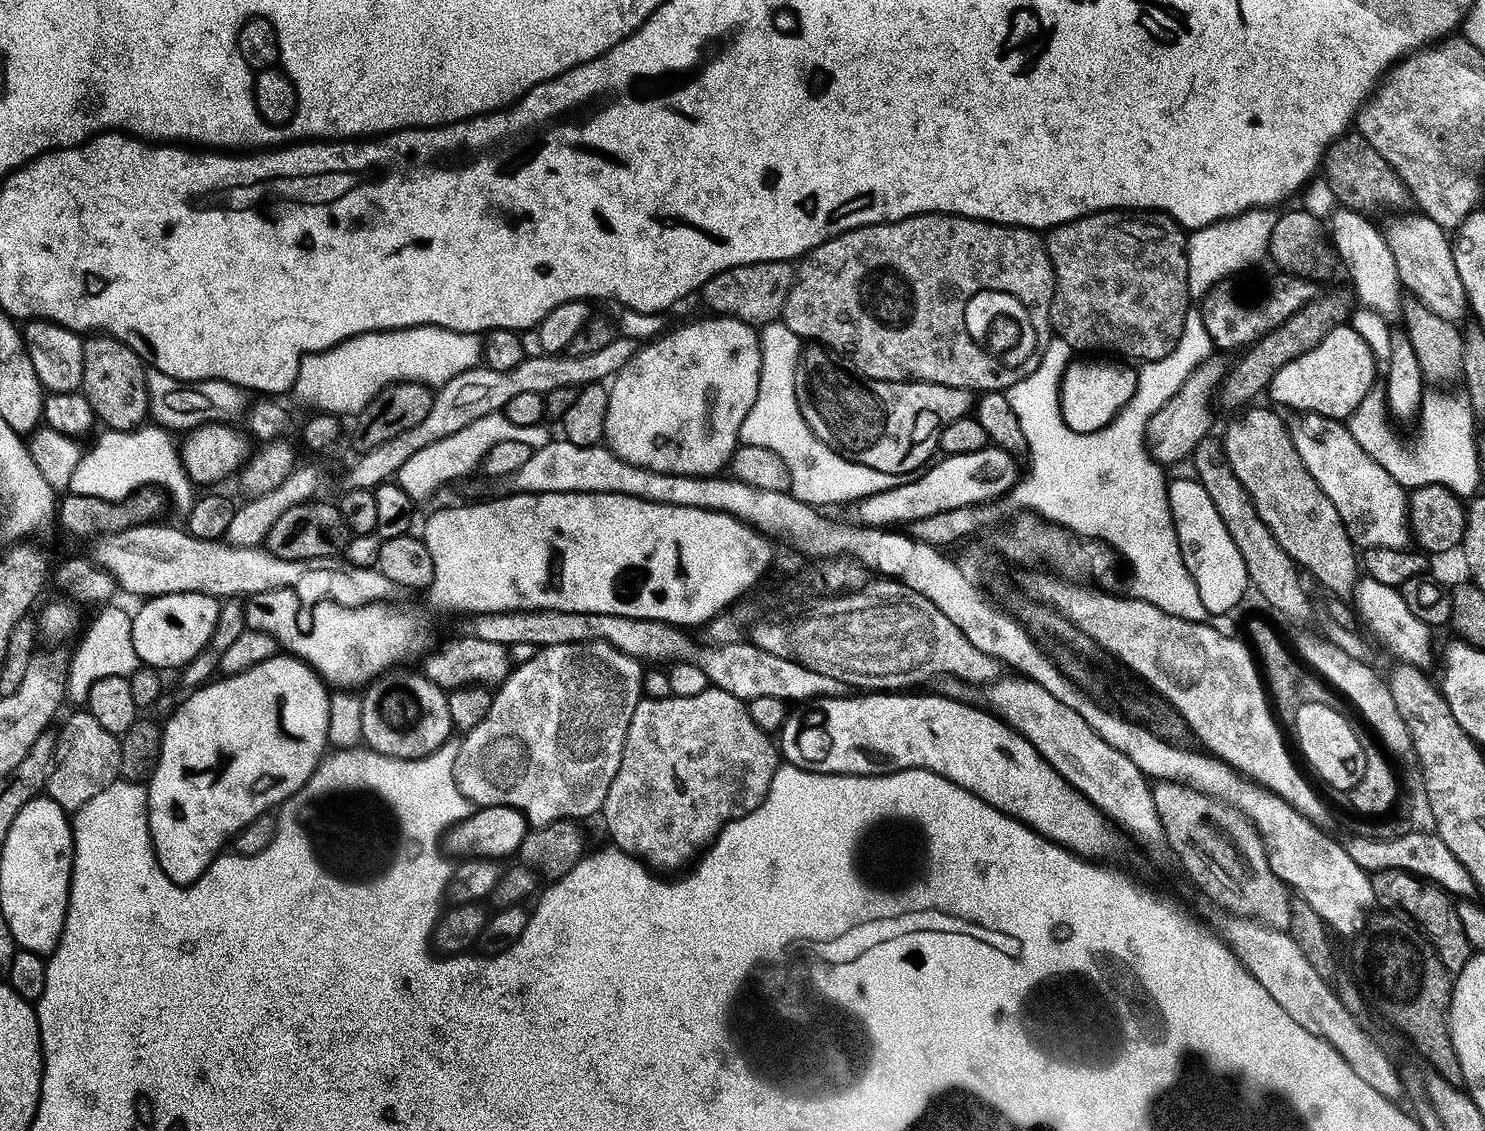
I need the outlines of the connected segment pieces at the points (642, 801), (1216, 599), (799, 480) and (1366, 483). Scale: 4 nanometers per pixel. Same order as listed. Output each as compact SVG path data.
M710 686L706 690L702 690L702 694L693 694L690 698L674 695L657 700L641 698L634 710L634 718L630 718L630 726L626 734L624 753L622 754L622 762L618 766L618 774L614 774L614 782L610 782L610 790L606 790L606 802L602 809L602 817L604 816L604 824L608 827L608 836L612 839L609 841L620 851L625 852L627 856L634 856L636 859L644 861L649 869L659 870L664 874L675 873L672 871L682 867L683 864L689 863L688 865L691 865L729 822L737 820L748 812L753 812L766 798L776 769L782 764L782 759L780 760L779 754L776 753L772 740L773 737L769 733L763 732L758 726L754 726L754 718L750 718L747 703L734 698L734 694L726 694L726 690L721 688Z
M1195 478L1173 479L1168 486L1168 501L1182 562L1194 578L1194 586L1198 586L1202 606L1206 606L1209 617L1235 613L1244 591L1250 588L1246 562L1242 562L1242 554L1238 554L1238 546L1234 546L1234 538L1230 538L1230 530L1226 530L1226 522L1222 522L1210 494Z
M783 319L763 325L759 333L762 370L758 378L758 394L754 398L754 406L750 406L750 414L746 414L740 427L740 444L766 446L766 450L774 450L774 454L786 462L786 470L790 470L791 495L813 506L851 505L865 500L867 496L902 486L906 482L905 477L882 474L870 466L848 460L816 437L806 418L802 418L794 390L796 368L802 355L800 336L794 334Z
M1297 412L1287 421L1287 428L1298 455L1314 480L1334 504L1342 522L1349 532L1352 543L1361 549L1374 546L1390 546L1391 548L1408 548L1410 533L1408 530L1408 502L1405 489L1390 476L1378 462L1370 458L1351 436L1349 425L1342 420L1335 420L1317 412Z

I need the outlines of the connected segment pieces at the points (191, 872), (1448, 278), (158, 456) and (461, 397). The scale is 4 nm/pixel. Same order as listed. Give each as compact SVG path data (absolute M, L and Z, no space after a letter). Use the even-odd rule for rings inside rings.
M277 654L258 662L258 666L250 666L250 670L242 670L233 676L221 675L211 682L187 693L185 700L177 703L174 714L169 720L163 721L160 734L160 761L154 770L151 780L147 781L148 790L148 829L152 839L152 849L161 870L175 884L194 884L199 876L212 865L216 857L225 851L224 843L231 841L246 826L250 826L258 817L279 809L285 800L289 800L302 785L312 777L314 770L326 755L328 742L328 709L329 689L316 671L302 660L297 660L291 654Z
M1396 214L1388 225L1383 225L1384 241L1388 243L1390 254L1394 254L1394 266L1398 270L1403 289L1409 297L1421 300L1434 314L1444 320L1460 322L1466 316L1467 297L1464 295L1462 280L1458 278L1458 268L1454 266L1450 236L1429 216Z
M148 427L133 428L131 432L104 430L96 445L81 455L78 470L74 470L74 478L70 478L67 491L74 496L122 501L140 488L155 486L167 493L171 503L173 500L181 510L191 508L194 485L180 463L177 445L172 445L171 438L162 429Z
M617 335L602 350L585 352L583 354L532 354L521 364L514 366L514 370L490 370L487 366L477 366L458 374L445 384L435 389L430 406L430 414L418 422L418 426L410 426L390 442L382 446L367 449L348 468L348 473L341 478L341 489L362 490L376 489L379 484L391 481L418 450L439 442L448 435L455 434L463 427L470 426L475 419L499 413L518 394L538 394L543 396L550 390L575 388L577 390L586 384L599 384L615 377L617 372L632 361L638 351L637 341L624 335ZM608 376L608 377L607 377Z

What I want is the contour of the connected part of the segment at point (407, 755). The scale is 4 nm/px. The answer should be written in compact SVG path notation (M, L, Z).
M389 670L383 676L376 677L363 689L360 702L362 706L362 734L360 739L372 751L389 756L392 760L417 760L437 752L442 745L449 743L451 736L448 735L453 735L448 692L439 688L434 682L430 682L430 678L426 678L423 671L400 671Z

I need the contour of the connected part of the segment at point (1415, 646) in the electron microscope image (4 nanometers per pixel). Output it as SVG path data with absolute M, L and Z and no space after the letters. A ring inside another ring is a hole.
M1367 576L1357 579L1352 605L1357 617L1372 630L1373 634L1394 654L1401 663L1414 664L1427 669L1432 660L1431 625L1415 618L1401 598L1399 589L1375 582Z

